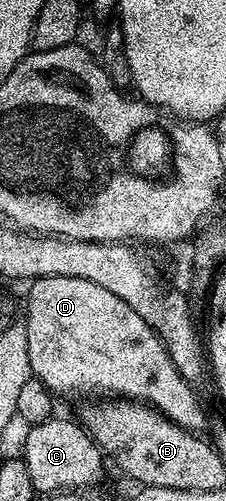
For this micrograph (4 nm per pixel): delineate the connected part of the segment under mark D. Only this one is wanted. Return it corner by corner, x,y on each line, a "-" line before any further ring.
66,276
38,278
28,290
28,319
23,319
26,328
26,340
30,348
30,368
33,375
46,384
53,396
60,394
64,398
86,396
96,400
131,400
142,402
159,410
162,416
169,418
189,432
200,432
204,426
204,412
196,399
197,391
174,368
174,360
166,352
162,340
126,304
118,300
114,292
106,292
99,284
90,284
90,280
78,280

